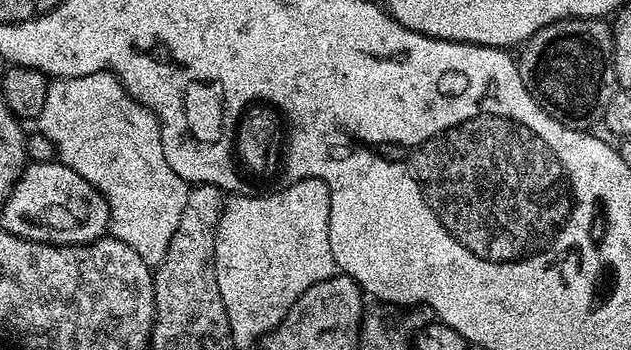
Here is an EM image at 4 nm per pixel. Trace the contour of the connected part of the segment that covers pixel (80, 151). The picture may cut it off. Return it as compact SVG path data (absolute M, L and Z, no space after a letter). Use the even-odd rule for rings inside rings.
M98 70L95 74L79 78L53 79L44 96L44 112L40 112L36 126L53 144L57 161L84 176L84 180L88 180L88 184L106 198L110 209L109 233L116 240L128 244L128 248L132 248L132 252L136 252L136 256L140 256L147 266L156 268L164 260L168 244L172 244L172 236L176 236L191 189L183 178L172 172L168 159L164 157L157 116L131 96L115 74L109 70Z

